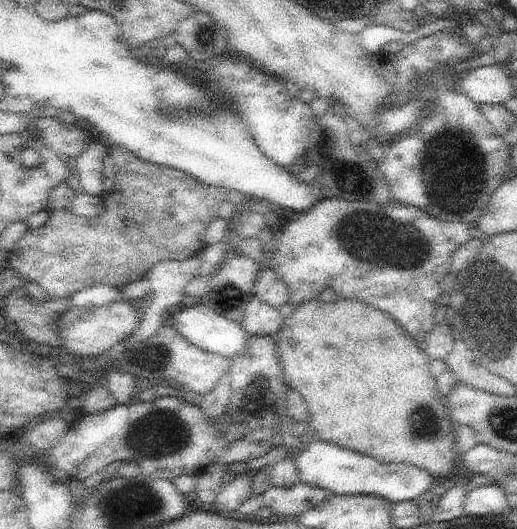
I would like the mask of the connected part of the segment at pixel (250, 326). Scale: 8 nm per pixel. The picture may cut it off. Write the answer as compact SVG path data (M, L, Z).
M254 293L241 324L251 337L265 333L275 336L284 324L284 318L275 306L264 302Z

